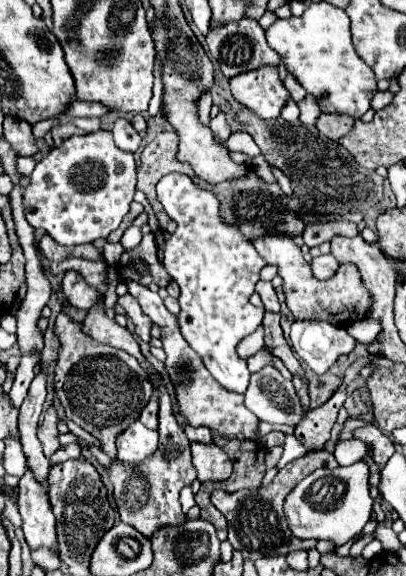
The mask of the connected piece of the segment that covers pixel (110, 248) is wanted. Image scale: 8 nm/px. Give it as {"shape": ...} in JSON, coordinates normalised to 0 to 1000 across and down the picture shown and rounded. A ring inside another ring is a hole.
{"shape":[[[259,422],[259,429],[254,429],[254,450],[268,457],[268,460],[278,460],[278,464],[288,464],[293,460],[293,450],[298,450],[298,443],[303,443],[303,425],[298,422]]]}

